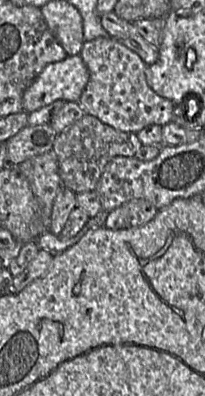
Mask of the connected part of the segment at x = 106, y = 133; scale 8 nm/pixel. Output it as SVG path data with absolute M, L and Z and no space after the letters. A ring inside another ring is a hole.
M85 114L57 135L52 151L57 158L62 187L78 194L95 191L104 168L110 160L116 156L135 157L142 146L137 133L116 130L102 123L98 118Z

